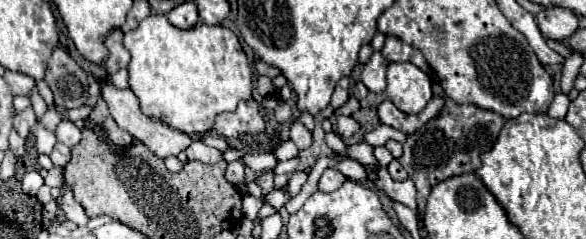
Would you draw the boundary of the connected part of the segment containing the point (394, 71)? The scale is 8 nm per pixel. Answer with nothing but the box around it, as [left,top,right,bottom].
[385,62,433,114]

